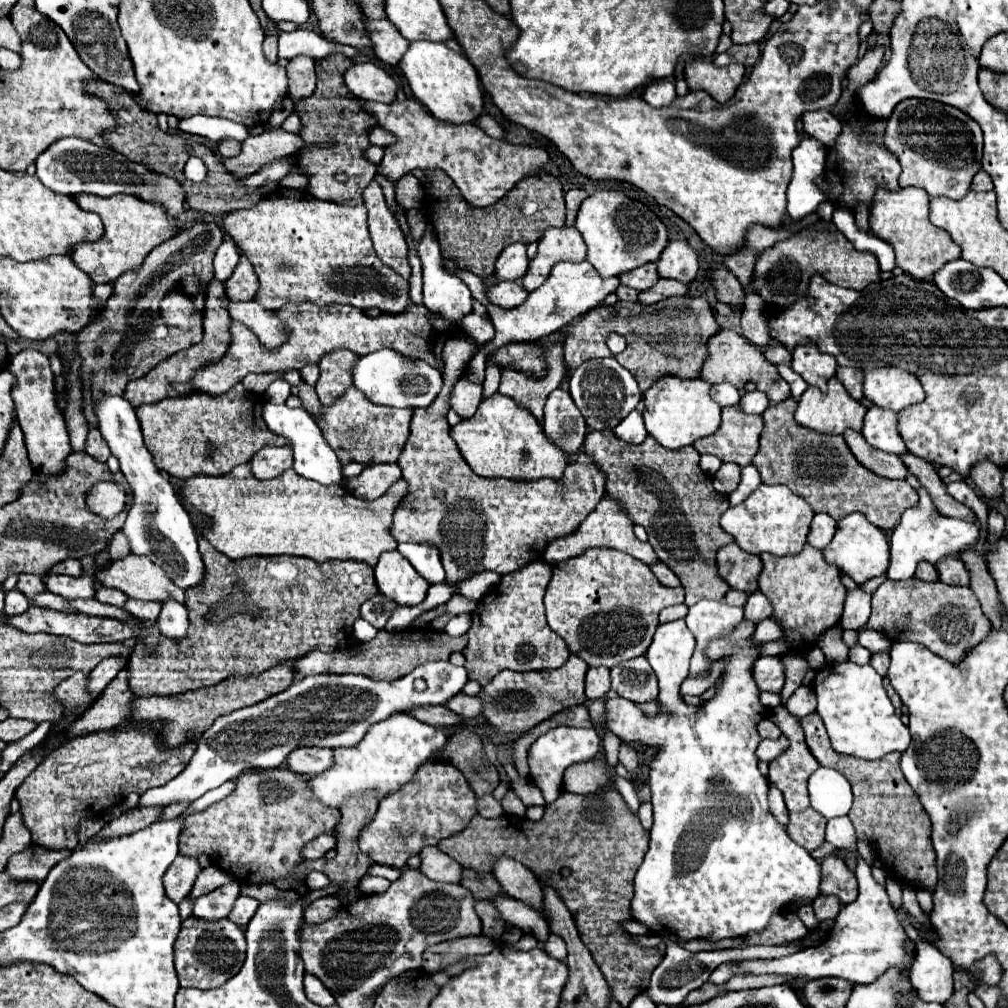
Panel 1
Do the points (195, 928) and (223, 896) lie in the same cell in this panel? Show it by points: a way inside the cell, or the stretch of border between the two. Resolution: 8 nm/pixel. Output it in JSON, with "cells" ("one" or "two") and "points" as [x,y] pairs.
{"cells":"two","points":[[193,916],[199,917],[200,919],[207,919],[208,921],[219,921],[220,919],[228,918]]}

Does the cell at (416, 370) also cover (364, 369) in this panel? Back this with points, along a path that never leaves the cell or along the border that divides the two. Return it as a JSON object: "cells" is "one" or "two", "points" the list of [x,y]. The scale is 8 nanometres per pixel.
{"cells":"one","points":[[390,367]]}

